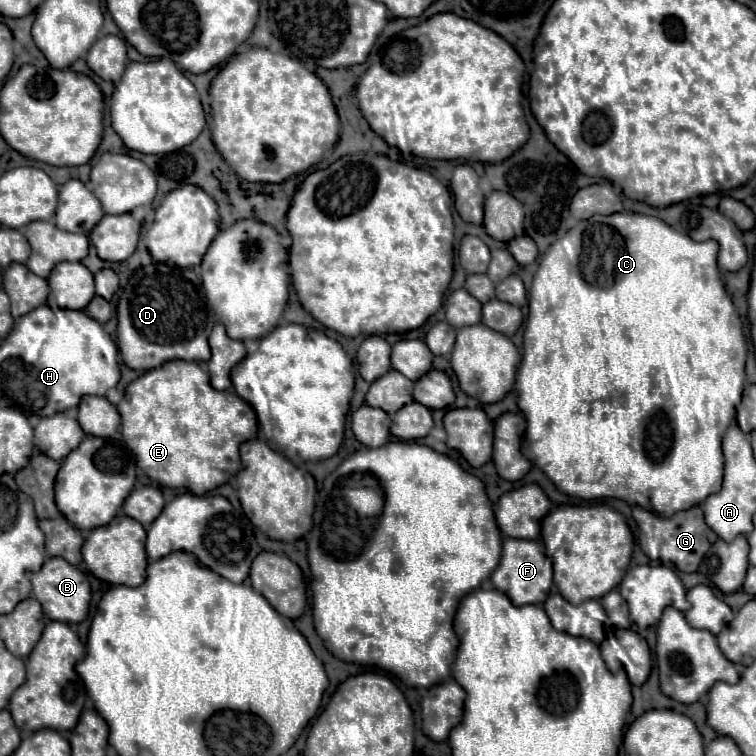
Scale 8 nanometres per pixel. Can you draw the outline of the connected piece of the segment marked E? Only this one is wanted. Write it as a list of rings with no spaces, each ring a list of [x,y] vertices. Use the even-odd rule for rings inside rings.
[[[169,361],[131,381],[117,409],[121,415],[123,441],[137,455],[137,467],[163,487],[189,489],[195,495],[205,495],[207,491],[227,483],[227,479],[241,467],[239,445],[257,435],[255,409],[231,391],[213,389],[209,373],[189,361]]]

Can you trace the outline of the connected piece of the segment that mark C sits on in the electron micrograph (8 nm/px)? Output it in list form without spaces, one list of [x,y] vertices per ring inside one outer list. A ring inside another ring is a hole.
[[[622,211],[607,217],[593,215],[589,221],[581,221],[557,239],[557,243],[553,243],[540,258],[539,269],[529,291],[529,317],[523,335],[523,359],[517,371],[515,389],[519,395],[519,409],[527,419],[527,435],[521,451],[534,466],[547,473],[559,491],[585,501],[615,497],[627,501],[629,505],[641,505],[643,509],[655,511],[663,517],[699,505],[709,495],[721,491],[725,461],[721,439],[729,423],[735,419],[735,407],[741,403],[746,383],[747,346],[741,319],[719,275],[717,251],[717,241],[699,243],[657,217]]]

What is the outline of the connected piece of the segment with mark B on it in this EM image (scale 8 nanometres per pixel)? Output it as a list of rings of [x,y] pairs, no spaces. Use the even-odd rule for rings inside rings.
[[[51,557],[43,563],[39,571],[29,575],[29,579],[33,583],[33,595],[41,603],[43,613],[49,619],[63,621],[63,623],[81,623],[87,617],[91,587],[89,587],[89,577],[79,567],[67,563],[61,557]]]

